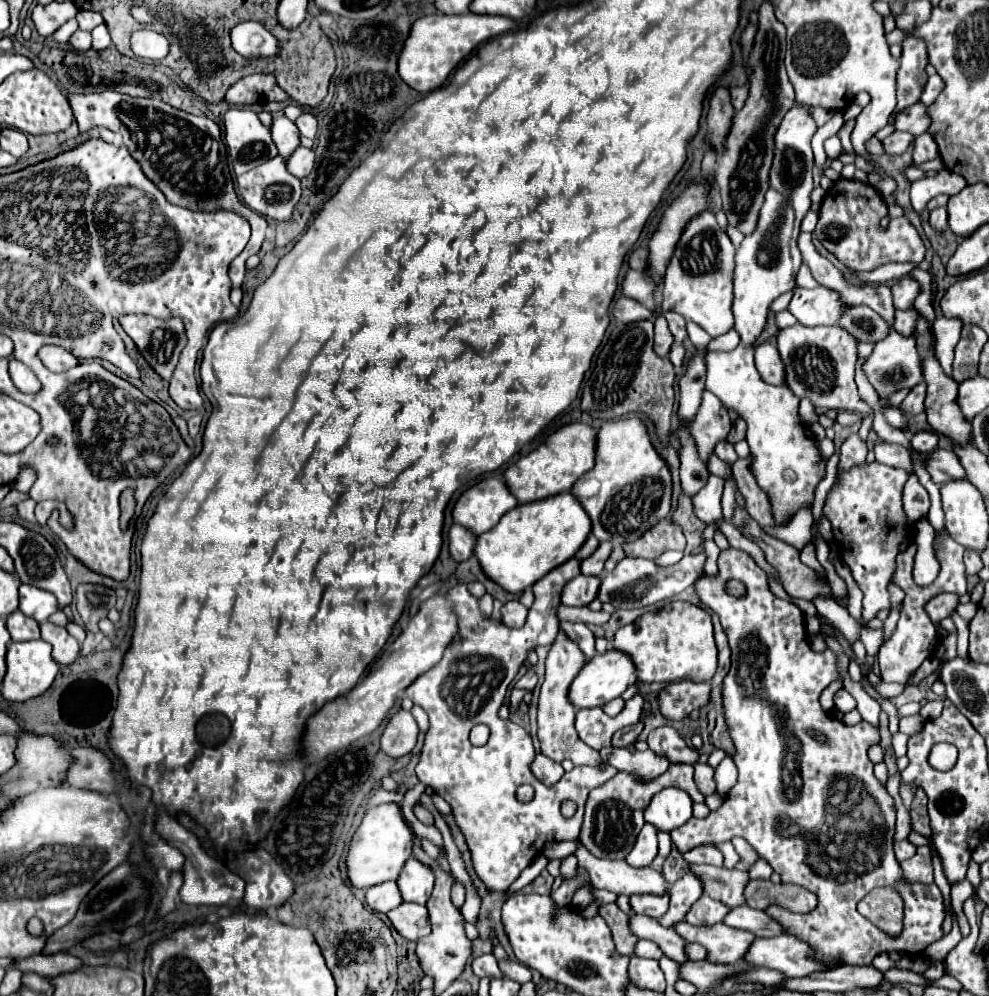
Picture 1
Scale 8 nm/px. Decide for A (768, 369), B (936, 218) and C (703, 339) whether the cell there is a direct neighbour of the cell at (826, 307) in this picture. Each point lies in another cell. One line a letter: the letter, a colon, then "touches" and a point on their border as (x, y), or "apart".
A: apart
B: apart
C: apart

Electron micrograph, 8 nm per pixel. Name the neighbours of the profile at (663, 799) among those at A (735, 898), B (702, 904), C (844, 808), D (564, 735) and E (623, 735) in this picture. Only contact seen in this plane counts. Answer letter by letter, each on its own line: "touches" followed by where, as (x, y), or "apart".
A: apart
B: apart
C: touches (682, 824)
D: apart
E: apart

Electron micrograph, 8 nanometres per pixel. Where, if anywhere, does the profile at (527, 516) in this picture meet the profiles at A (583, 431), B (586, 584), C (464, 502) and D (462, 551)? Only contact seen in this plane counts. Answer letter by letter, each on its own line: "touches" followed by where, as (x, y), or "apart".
A: touches (545, 498)
B: apart
C: touches (497, 521)
D: touches (474, 546)

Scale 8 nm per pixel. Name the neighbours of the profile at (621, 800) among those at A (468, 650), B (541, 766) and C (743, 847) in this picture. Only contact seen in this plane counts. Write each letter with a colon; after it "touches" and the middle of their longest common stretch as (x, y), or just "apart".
A: touches (587, 799)
B: apart
C: apart

